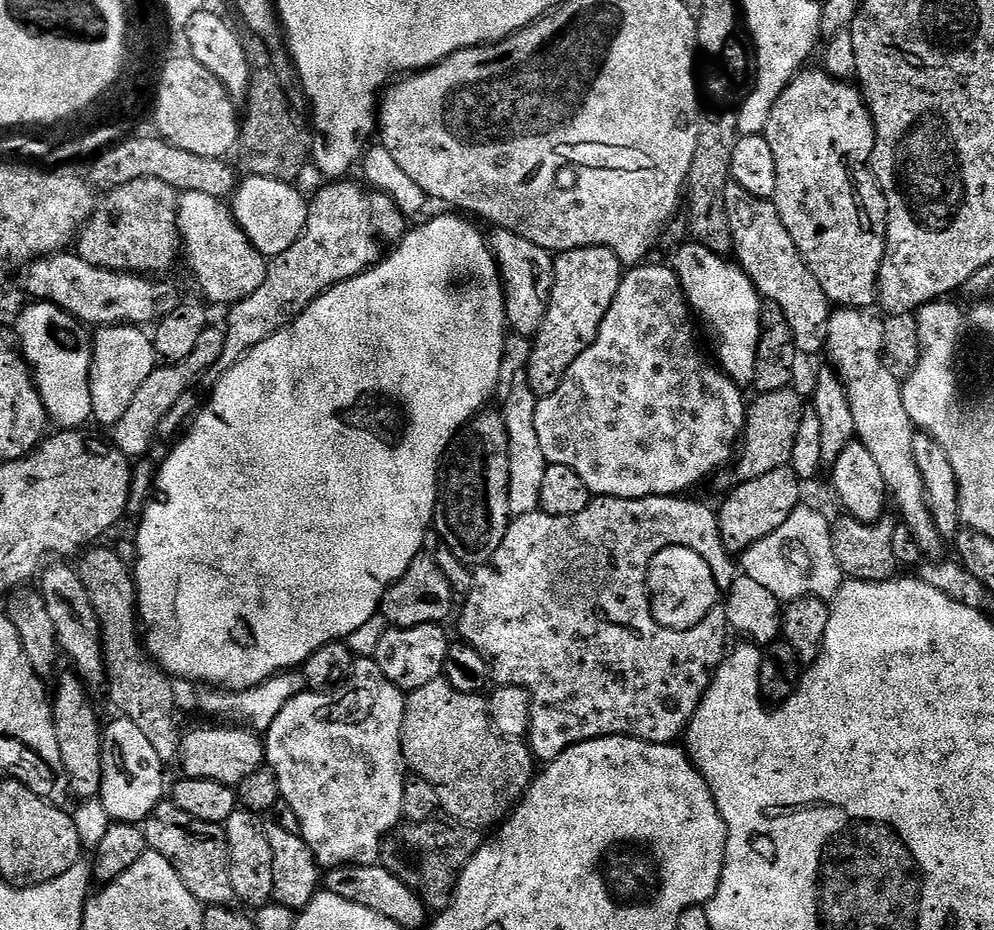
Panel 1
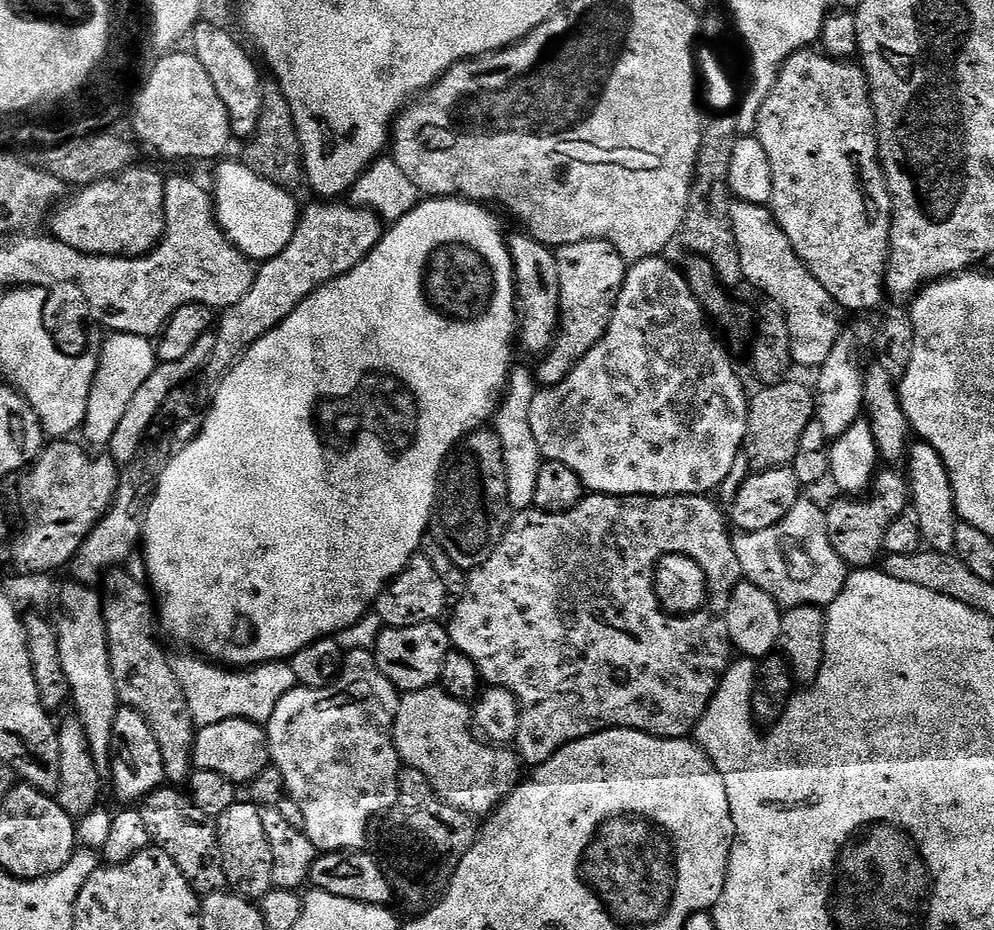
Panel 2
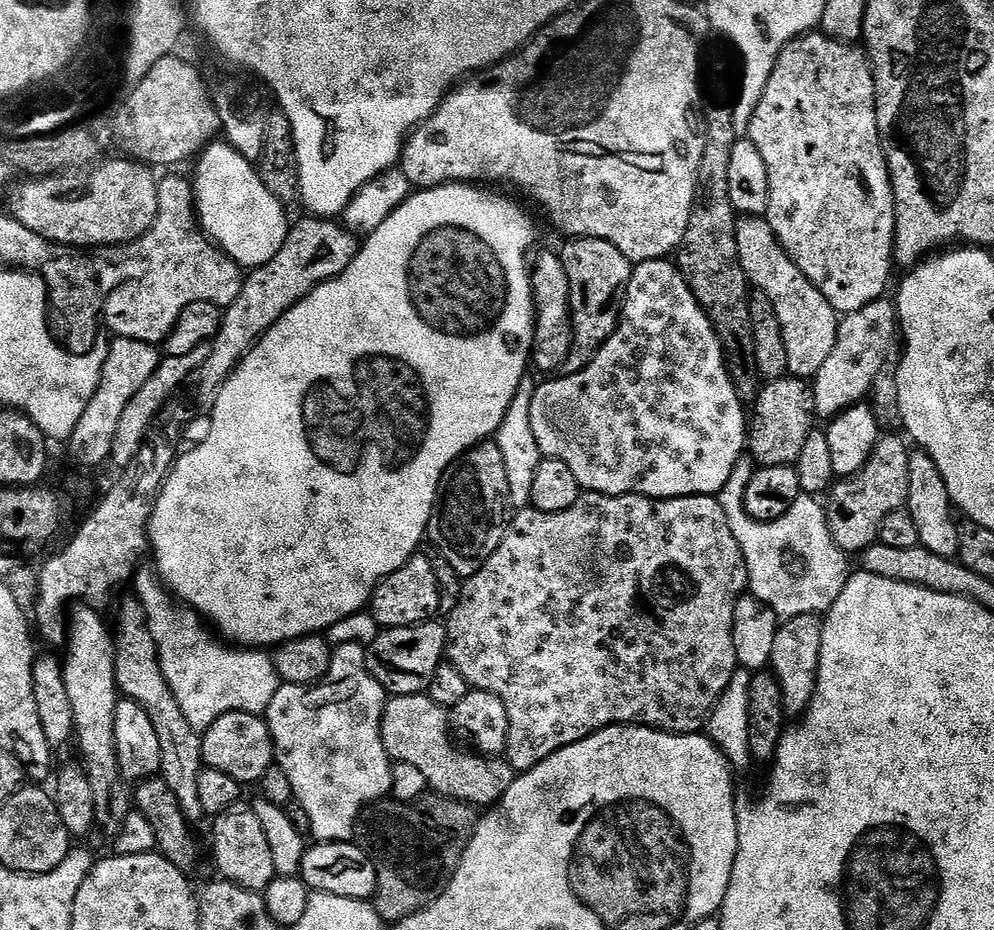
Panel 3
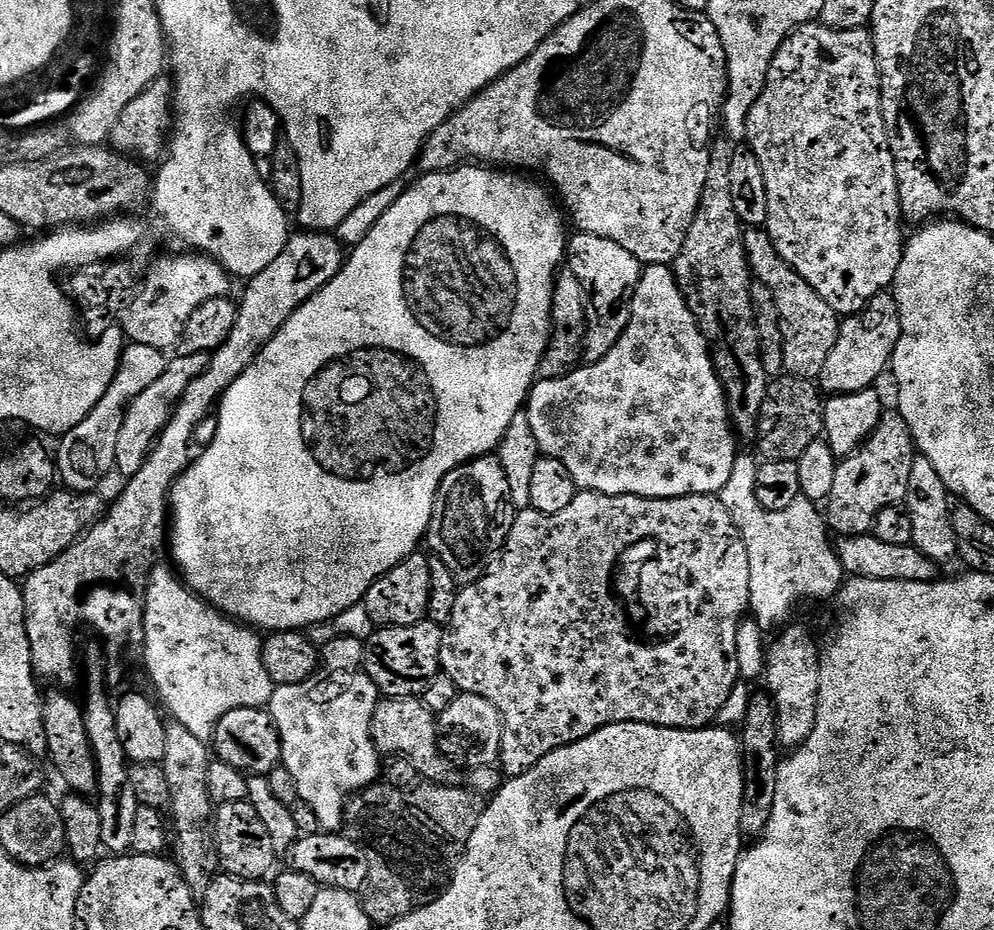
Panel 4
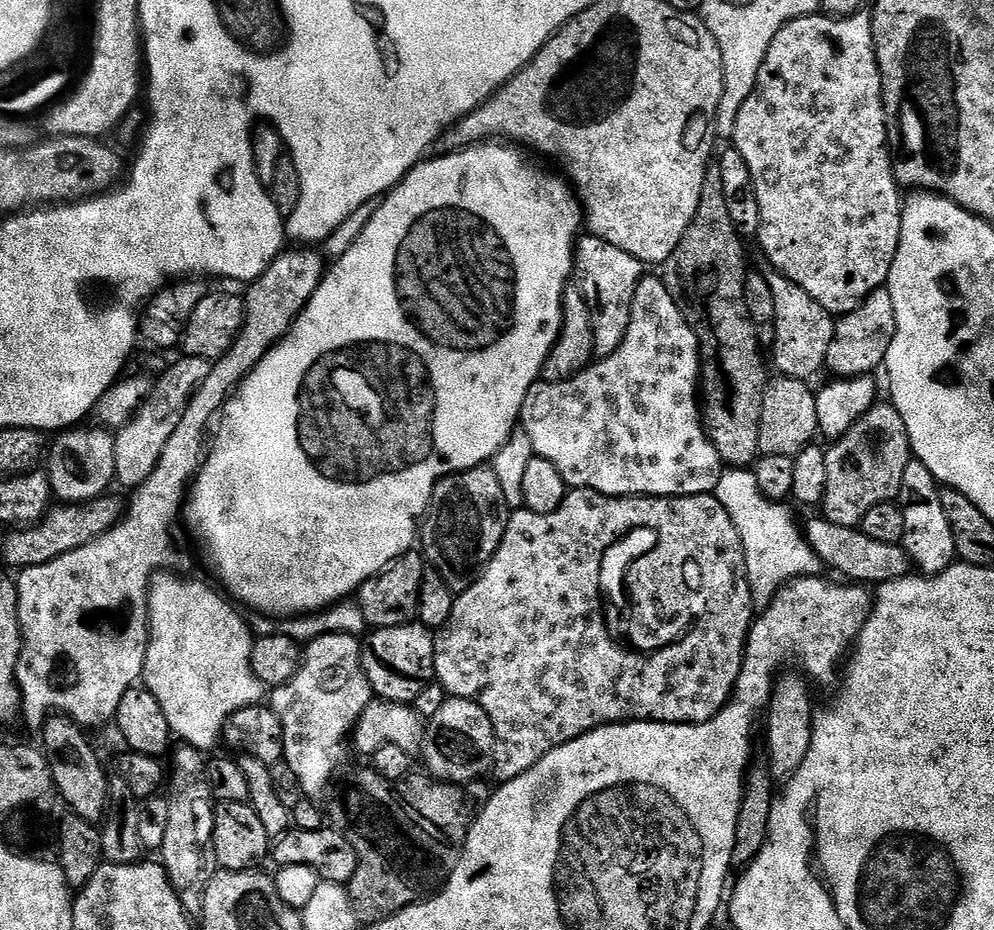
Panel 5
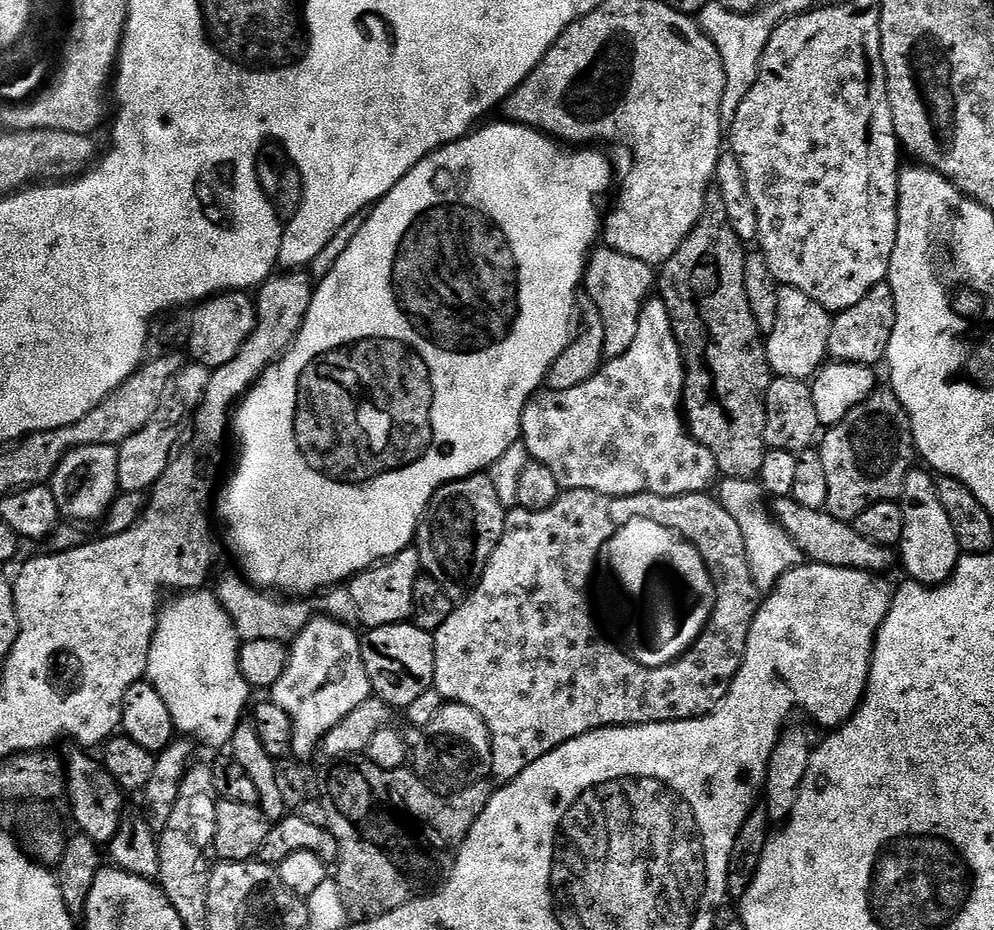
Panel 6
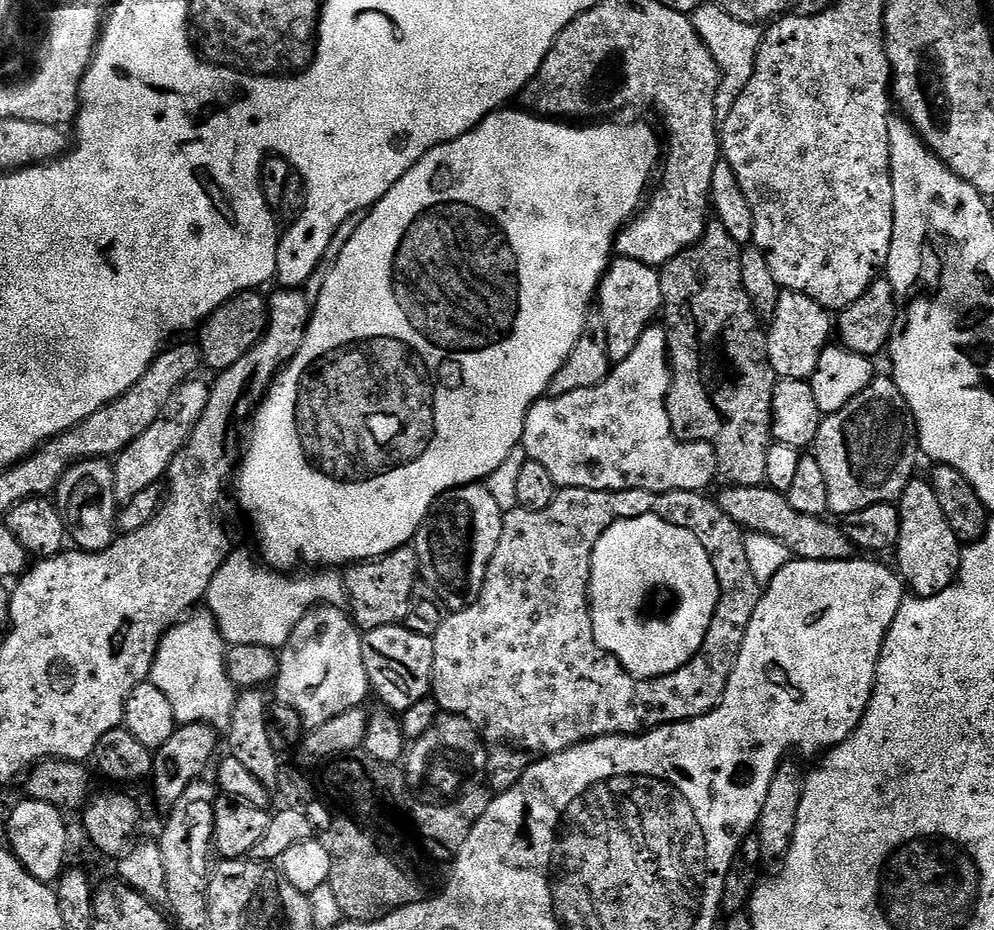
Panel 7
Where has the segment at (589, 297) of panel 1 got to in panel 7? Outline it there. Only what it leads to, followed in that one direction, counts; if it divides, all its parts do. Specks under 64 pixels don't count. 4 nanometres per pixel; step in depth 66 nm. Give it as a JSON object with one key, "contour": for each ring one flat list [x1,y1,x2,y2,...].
{"contour":[[620,256,609,264,604,279,598,289,598,308,604,315,602,331,608,339,608,353,614,362,630,358,634,346,638,346,638,340,653,323,652,320,661,315,664,307,662,298,662,282,660,273,649,264,634,262,630,258]]}

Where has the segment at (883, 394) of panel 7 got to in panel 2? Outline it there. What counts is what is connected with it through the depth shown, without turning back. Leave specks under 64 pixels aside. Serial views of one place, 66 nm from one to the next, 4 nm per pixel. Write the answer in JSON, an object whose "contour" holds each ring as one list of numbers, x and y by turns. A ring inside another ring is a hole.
{"contour":[[877,471,870,491,863,498,840,498,832,505,827,505,828,532,834,550,838,552,849,569,859,570,873,567,884,552,886,526,894,522,896,516,909,511,910,489,908,477,903,471],[865,499,865,500,864,500],[877,559,877,560,876,560],[876,560,876,561,875,561]]}

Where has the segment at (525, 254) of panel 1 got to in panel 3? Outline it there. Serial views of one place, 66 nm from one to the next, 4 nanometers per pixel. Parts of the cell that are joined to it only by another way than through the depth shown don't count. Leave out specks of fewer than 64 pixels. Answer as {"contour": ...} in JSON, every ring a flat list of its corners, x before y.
{"contour":[[555,251,538,252,530,264,532,291,536,298,536,337,532,343,530,364,533,369,548,372,544,374,556,374,563,369,564,359,572,345,570,278,566,278,566,266,562,266]]}

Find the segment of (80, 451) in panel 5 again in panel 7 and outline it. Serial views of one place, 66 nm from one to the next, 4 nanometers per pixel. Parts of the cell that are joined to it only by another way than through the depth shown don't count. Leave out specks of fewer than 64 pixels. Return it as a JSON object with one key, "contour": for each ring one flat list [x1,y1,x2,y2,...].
{"contour":[[107,459,83,460,62,478,56,487,54,503,62,514,64,524,68,527,68,534,73,544,82,552,101,552,110,547,118,535,116,514,118,501,114,494,114,467]]}

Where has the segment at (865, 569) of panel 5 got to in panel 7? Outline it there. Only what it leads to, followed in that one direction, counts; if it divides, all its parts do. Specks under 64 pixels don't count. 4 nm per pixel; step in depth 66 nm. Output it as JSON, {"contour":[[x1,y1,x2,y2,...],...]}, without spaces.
{"contour":[[724,486,718,495,720,509,745,533,768,535,786,546,797,560,851,560,854,549,850,538,846,538,843,527,831,524,828,518,801,514,790,506,787,495,767,486,747,488,746,486]]}

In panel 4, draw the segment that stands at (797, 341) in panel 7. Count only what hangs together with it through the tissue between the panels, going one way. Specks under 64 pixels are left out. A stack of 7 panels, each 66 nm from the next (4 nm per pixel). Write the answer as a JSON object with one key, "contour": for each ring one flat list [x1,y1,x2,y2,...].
{"contour":[[748,230,743,233,744,253,748,259,748,271,774,294,774,306,778,306,780,329,784,339,784,372,800,380,815,381,826,366,826,358,838,338,841,317,823,298,794,271,774,250,774,242,764,230]]}

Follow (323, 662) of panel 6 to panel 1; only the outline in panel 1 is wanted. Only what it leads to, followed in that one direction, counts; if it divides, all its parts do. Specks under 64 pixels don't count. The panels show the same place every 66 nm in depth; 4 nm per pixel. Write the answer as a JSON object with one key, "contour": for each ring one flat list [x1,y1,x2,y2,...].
{"contour":[[360,658,352,665,352,675,331,692,304,691,300,696,286,702,281,713,274,718,273,724,266,733,266,764,274,770,280,787,280,798,285,800,294,810,300,823,300,836,314,850,314,858,319,862,321,869,341,868,343,864,374,864,380,859,380,847,384,837,404,820,402,810,402,790,406,779,406,765,404,751,402,750,402,722,404,721,405,693,393,686,389,680,380,673,375,659]]}

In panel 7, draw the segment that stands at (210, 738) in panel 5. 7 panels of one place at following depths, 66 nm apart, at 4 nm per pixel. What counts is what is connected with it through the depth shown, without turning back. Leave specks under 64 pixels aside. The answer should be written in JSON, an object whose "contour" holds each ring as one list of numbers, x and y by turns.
{"contour":[[207,610,193,611,164,635,149,679,169,699,179,725,208,724,219,732,228,730,238,690,226,670,225,651,224,636]]}

